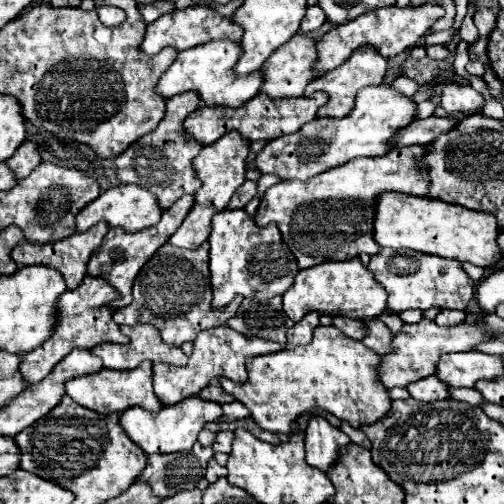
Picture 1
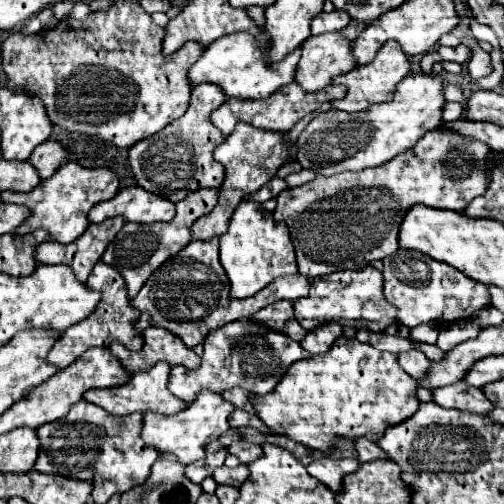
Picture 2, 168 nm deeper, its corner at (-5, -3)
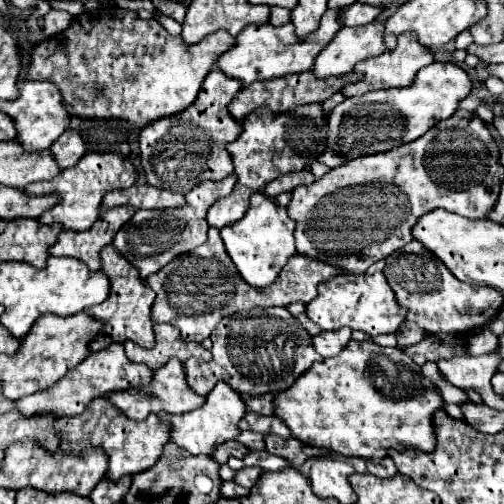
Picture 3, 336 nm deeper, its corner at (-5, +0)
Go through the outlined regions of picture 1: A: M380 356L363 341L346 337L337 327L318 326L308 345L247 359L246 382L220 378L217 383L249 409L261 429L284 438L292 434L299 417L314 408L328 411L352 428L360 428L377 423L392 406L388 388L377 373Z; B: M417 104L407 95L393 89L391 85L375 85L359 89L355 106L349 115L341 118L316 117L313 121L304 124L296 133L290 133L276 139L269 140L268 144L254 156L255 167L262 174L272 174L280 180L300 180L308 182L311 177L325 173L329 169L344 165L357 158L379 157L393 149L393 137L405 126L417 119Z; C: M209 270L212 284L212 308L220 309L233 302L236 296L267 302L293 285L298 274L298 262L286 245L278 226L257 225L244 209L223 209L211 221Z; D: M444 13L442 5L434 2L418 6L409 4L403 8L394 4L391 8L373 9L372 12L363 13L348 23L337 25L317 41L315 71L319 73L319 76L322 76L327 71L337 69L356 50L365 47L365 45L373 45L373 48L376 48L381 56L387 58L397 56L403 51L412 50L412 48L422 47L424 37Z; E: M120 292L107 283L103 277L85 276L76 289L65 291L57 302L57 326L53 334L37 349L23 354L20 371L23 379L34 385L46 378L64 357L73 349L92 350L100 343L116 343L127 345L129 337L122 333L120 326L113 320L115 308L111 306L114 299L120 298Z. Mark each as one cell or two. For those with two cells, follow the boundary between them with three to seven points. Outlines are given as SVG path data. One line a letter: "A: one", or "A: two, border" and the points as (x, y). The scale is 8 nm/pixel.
A: one
B: one
C: one
D: one
E: one

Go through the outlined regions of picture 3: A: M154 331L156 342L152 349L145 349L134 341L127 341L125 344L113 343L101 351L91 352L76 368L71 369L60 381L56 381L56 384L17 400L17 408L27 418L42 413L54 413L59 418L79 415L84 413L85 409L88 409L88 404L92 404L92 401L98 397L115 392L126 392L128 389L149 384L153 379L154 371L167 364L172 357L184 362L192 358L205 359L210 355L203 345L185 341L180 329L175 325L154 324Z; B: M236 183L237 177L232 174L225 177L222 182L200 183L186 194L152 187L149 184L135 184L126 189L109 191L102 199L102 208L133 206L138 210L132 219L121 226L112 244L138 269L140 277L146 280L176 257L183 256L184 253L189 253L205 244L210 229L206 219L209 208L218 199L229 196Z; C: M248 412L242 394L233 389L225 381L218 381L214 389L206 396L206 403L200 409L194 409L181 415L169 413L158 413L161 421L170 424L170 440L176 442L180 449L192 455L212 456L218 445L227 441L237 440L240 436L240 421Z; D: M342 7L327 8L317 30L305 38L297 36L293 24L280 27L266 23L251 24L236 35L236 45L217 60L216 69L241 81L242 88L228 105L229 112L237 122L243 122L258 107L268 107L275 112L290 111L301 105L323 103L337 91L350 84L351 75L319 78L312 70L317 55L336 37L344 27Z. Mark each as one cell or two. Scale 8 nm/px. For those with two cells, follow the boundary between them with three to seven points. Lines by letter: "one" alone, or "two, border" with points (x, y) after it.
A: two, border (124, 344), (125, 355), (130, 360), (144, 363), (153, 372)
B: two, border (184, 194), (185, 203), (178, 207), (161, 209), (140, 208), (138, 210)
C: one
D: two, border (311, 70), (287, 73), (269, 80), (257, 80), (242, 88)

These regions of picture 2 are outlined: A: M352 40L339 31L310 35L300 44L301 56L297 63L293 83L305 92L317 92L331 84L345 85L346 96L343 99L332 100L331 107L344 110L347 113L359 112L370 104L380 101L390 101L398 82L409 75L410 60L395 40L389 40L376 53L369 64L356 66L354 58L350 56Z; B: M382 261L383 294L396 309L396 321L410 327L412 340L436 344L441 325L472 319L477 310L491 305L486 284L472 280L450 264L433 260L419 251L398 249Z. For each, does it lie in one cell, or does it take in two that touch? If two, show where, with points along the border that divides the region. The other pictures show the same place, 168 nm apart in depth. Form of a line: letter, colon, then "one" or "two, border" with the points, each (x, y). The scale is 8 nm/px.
A: two, border (356, 66), (336, 76), (331, 83)
B: two, border (441, 324), (434, 321), (424, 321), (410, 328)

